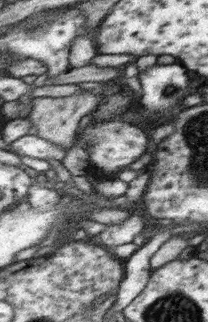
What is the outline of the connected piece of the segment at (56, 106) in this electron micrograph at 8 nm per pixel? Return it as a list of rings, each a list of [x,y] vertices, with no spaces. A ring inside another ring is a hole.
[[[85,90],[65,98],[33,98],[28,117],[35,125],[36,134],[70,149],[79,140],[80,121],[92,114],[104,98],[102,93],[94,95]]]

